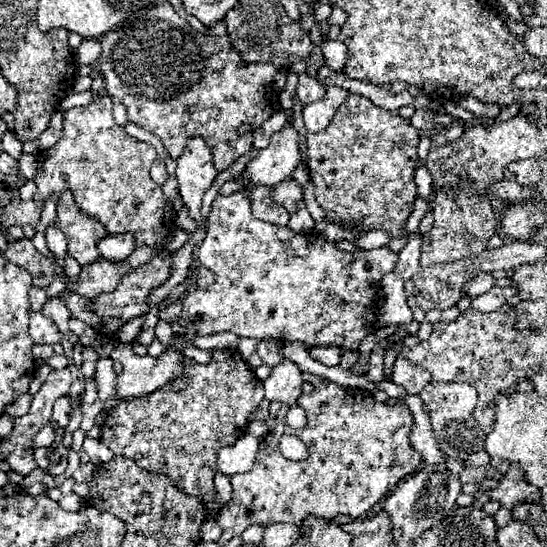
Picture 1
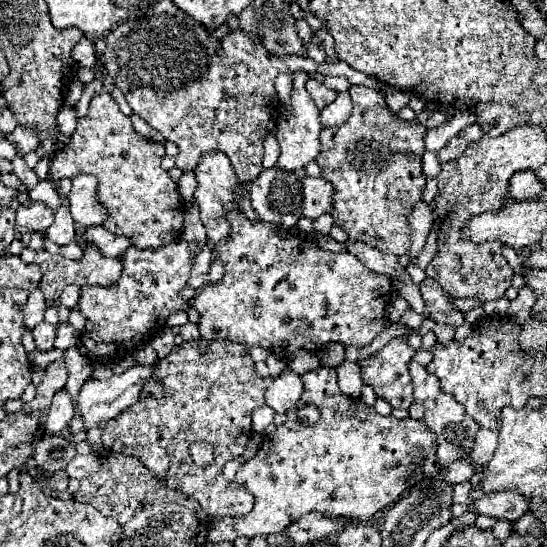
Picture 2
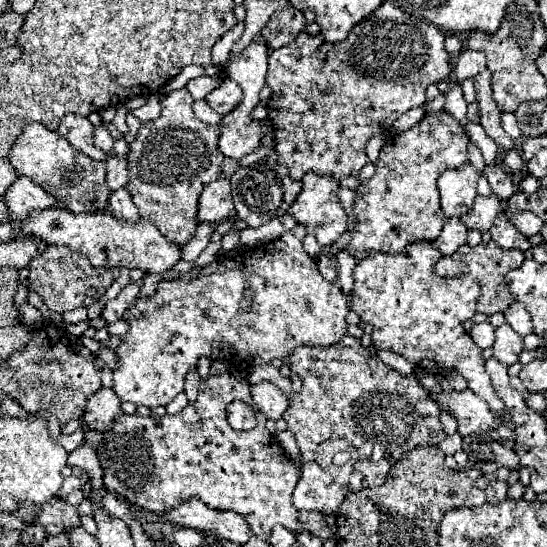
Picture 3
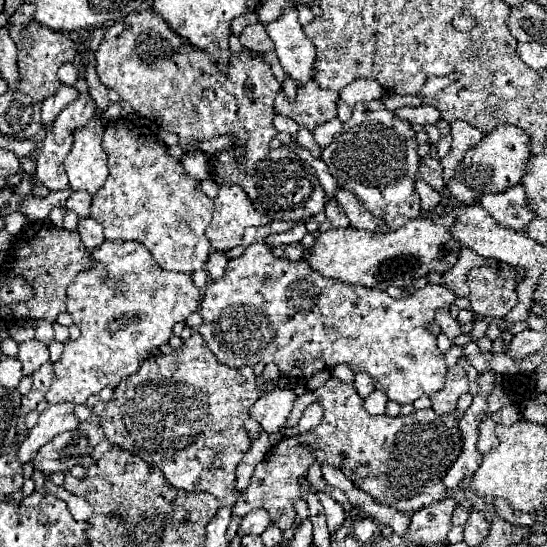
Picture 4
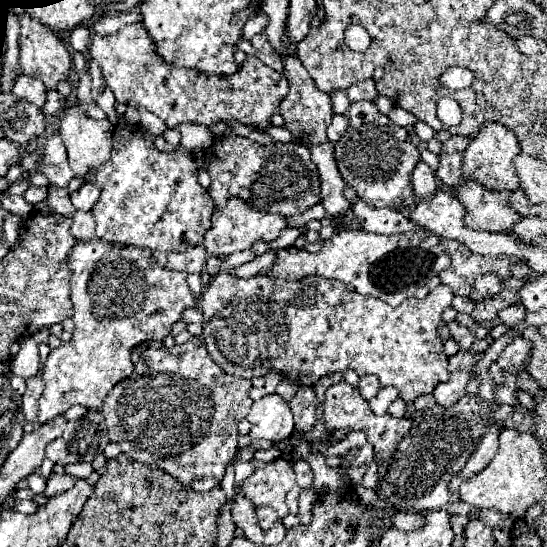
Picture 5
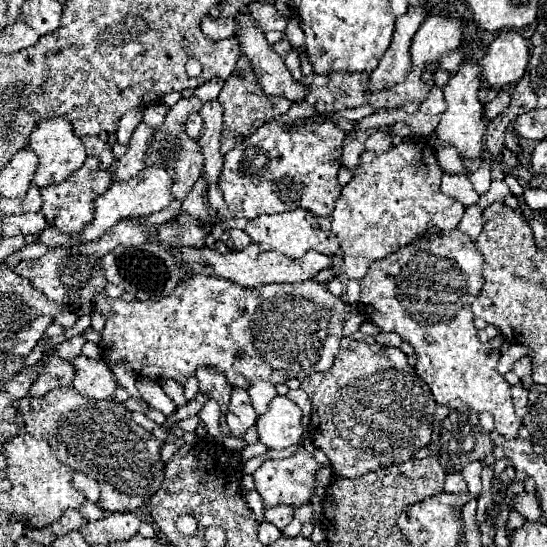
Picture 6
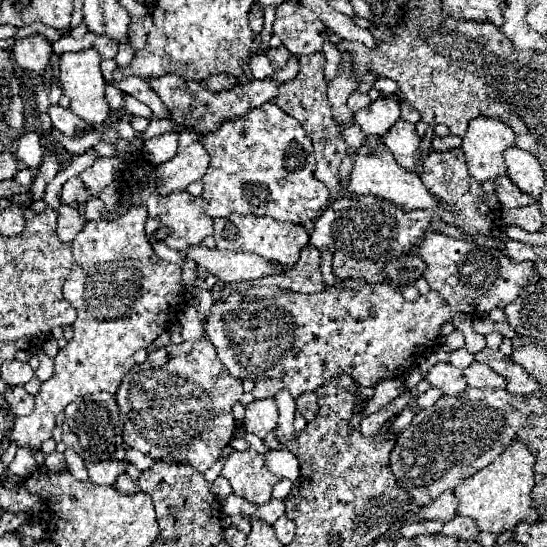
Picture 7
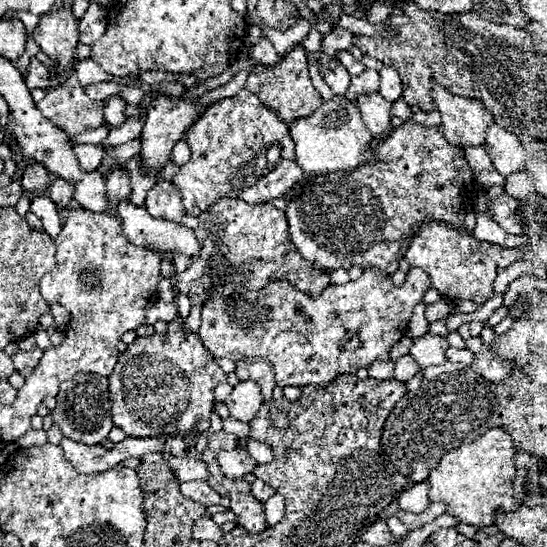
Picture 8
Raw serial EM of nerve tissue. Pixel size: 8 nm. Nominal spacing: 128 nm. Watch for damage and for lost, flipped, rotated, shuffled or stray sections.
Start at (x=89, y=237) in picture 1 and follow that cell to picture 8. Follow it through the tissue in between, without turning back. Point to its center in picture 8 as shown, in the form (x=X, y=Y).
(x=57, y=33)

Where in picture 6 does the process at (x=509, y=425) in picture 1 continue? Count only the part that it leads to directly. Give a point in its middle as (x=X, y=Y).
(x=41, y=487)

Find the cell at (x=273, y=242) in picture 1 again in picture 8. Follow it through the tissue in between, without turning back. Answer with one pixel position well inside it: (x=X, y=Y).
(x=311, y=341)

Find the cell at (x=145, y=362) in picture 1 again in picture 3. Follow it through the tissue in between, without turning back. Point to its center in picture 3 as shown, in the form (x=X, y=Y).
(x=474, y=416)

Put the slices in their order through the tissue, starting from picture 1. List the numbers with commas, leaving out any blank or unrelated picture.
1, 2, 3, 4, 5, 6, 7, 8

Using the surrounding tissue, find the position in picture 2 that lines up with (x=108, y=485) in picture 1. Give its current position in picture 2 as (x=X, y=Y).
(x=110, y=481)

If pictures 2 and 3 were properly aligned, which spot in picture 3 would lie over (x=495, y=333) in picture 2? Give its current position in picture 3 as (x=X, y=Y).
(x=51, y=333)

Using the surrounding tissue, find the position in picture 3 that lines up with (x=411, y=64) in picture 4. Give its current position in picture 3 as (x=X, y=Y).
(x=135, y=64)

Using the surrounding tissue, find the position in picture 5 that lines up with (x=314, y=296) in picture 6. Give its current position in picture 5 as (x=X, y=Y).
(x=232, y=296)

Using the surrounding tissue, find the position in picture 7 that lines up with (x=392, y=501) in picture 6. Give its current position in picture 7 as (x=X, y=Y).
(x=154, y=501)

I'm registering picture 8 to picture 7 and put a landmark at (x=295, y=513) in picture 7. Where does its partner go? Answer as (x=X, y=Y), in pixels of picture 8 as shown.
(x=280, y=497)

